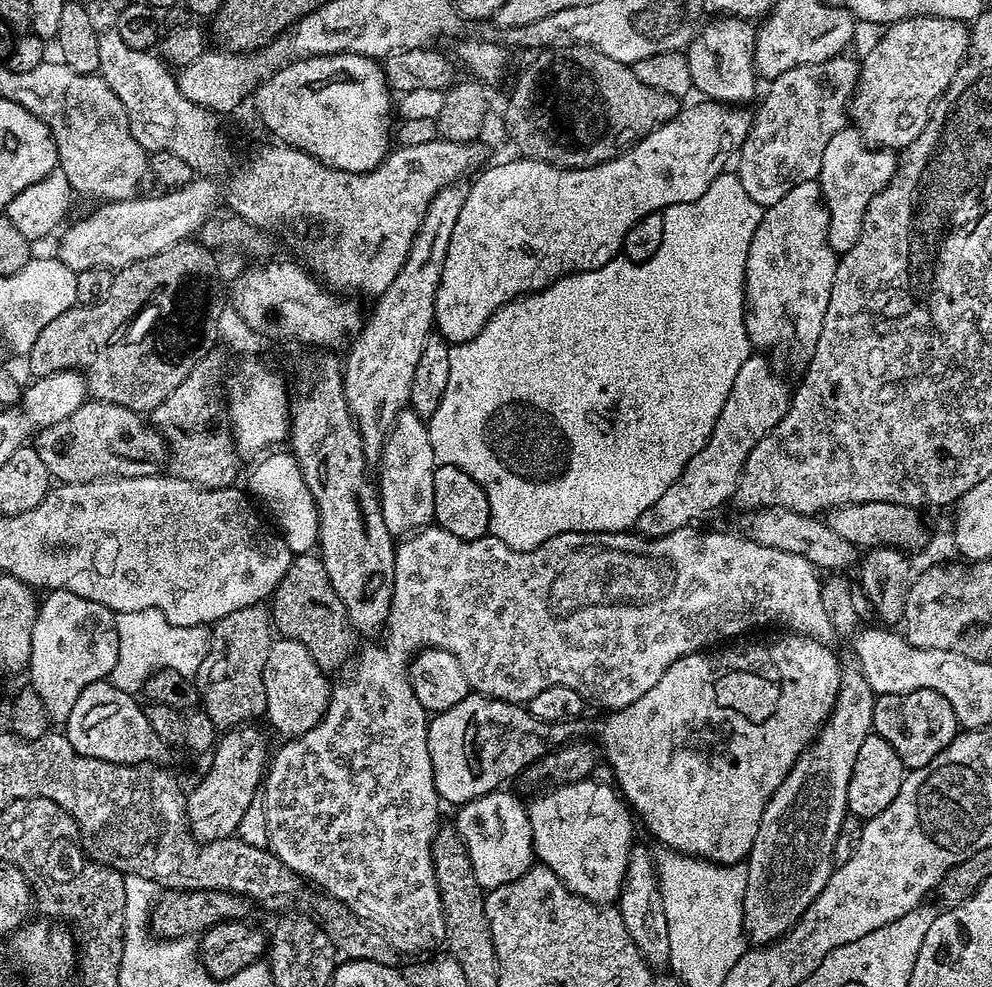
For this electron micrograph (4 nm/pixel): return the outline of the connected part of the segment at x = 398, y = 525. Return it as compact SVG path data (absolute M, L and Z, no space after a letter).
M410 408L404 409L392 424L378 461L380 513L393 537L409 535L433 523L435 519L433 474L437 466L425 419Z

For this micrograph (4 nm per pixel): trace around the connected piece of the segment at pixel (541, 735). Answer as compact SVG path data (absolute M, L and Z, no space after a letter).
M469 694L466 698L462 698L462 702L458 702L458 706L450 706L450 710L445 712L437 712L431 717L432 720L428 724L428 729L426 729L426 735L428 737L428 753L432 759L432 773L434 774L434 786L436 787L436 793L439 794L441 801L445 805L453 804L453 806L459 806L462 804L468 804L471 800L478 799L479 796L485 796L487 792L495 792L501 787L500 784L503 780L508 780L511 778L519 777L520 773L528 767L529 764L533 764L534 761L540 759L542 755L542 747L540 744L544 744L548 740L548 736L552 742L564 742L569 739L567 723L562 724L544 724L538 718L534 718L528 713L527 707L511 704L509 700L493 700L491 696L482 696L479 694Z

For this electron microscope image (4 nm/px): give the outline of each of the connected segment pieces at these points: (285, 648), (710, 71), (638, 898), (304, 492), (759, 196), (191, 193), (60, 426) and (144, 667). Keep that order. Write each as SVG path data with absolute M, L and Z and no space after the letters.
M287 638L273 639L266 657L264 678L266 720L281 732L281 737L306 734L324 719L324 712L328 709L330 680L318 662L310 658L310 650L306 650L302 642Z
M724 16L705 23L686 49L693 89L697 93L700 91L701 97L721 104L747 105L747 100L756 92L758 81L758 73L752 63L755 49L756 28L749 21L738 16Z
M640 844L635 845L627 864L627 874L623 890L616 906L622 914L626 932L630 934L634 944L643 954L643 958L654 968L662 968L668 964L670 954L670 936L666 923L665 907L662 904L661 890L657 882L655 859Z
M280 450L269 451L260 458L265 460L260 460L253 466L252 473L248 476L247 491L268 507L273 522L277 524L275 527L279 535L283 536L288 549L294 554L308 554L317 547L320 539L320 515L310 494L310 486L306 486L306 478L302 478L302 470L291 451L276 451Z
M841 54L821 63L794 67L775 77L753 115L752 127L740 147L738 175L754 202L769 206L798 186L816 180L826 145L846 126L848 107L860 76L859 63Z
M196 176L191 182L168 190L168 193L160 196L150 198L135 196L129 200L101 203L93 214L74 223L63 234L56 251L58 259L76 273L94 267L117 272L136 261L141 261L142 258L153 257L169 249L170 246L193 237L203 227L205 221L211 219L215 213L213 210L218 202L218 188L211 180L213 179L208 176Z
M89 399L78 406L78 410L70 414L70 418L62 418L62 422L54 422L54 426L46 426L36 433L34 447L38 458L46 462L49 477L61 484L77 484L110 476L154 476L161 471L160 463L165 463L166 445L159 431L146 420L144 424L144 420L141 413L126 410L126 406Z
M158 610L121 612L116 616L118 630L118 662L110 682L123 692L139 693L147 680L163 668L195 677L202 658L206 657L209 629L204 626L174 626Z

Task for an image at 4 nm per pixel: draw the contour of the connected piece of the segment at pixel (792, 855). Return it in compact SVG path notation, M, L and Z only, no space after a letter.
M859 670L841 671L840 689L836 704L832 707L825 724L821 724L816 739L808 745L808 749L798 757L790 774L774 790L766 810L762 814L762 822L758 834L754 838L754 846L748 852L748 881L744 895L744 931L753 945L763 946L779 940L792 929L802 918L802 914L822 894L822 886L832 876L834 854L834 838L842 826L845 816L849 815L846 790L850 782L850 774L854 770L854 758L858 758L858 750L864 739L872 732L872 719L876 705L876 693L870 682Z

